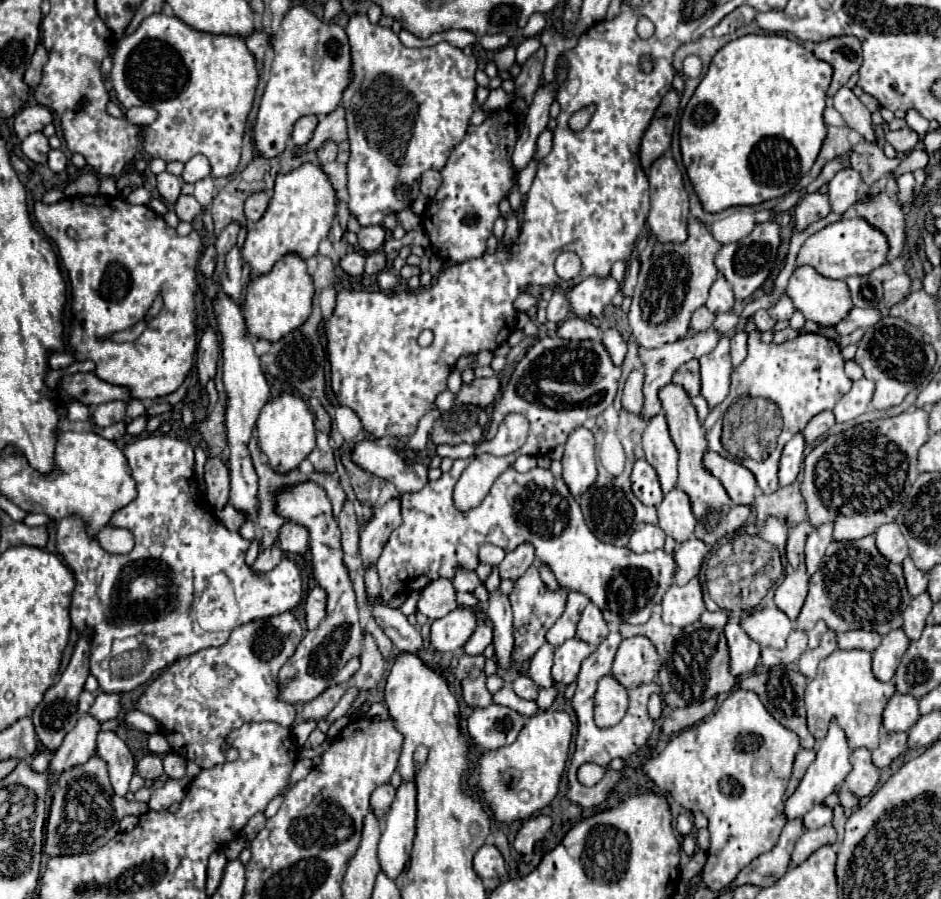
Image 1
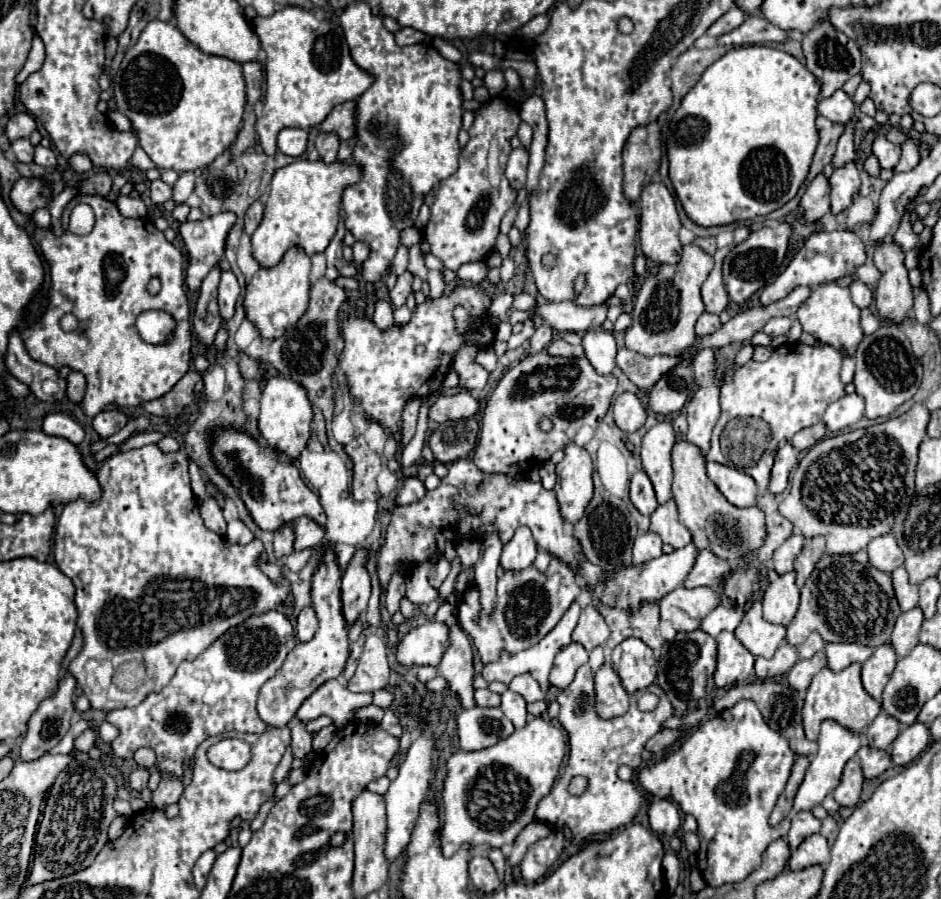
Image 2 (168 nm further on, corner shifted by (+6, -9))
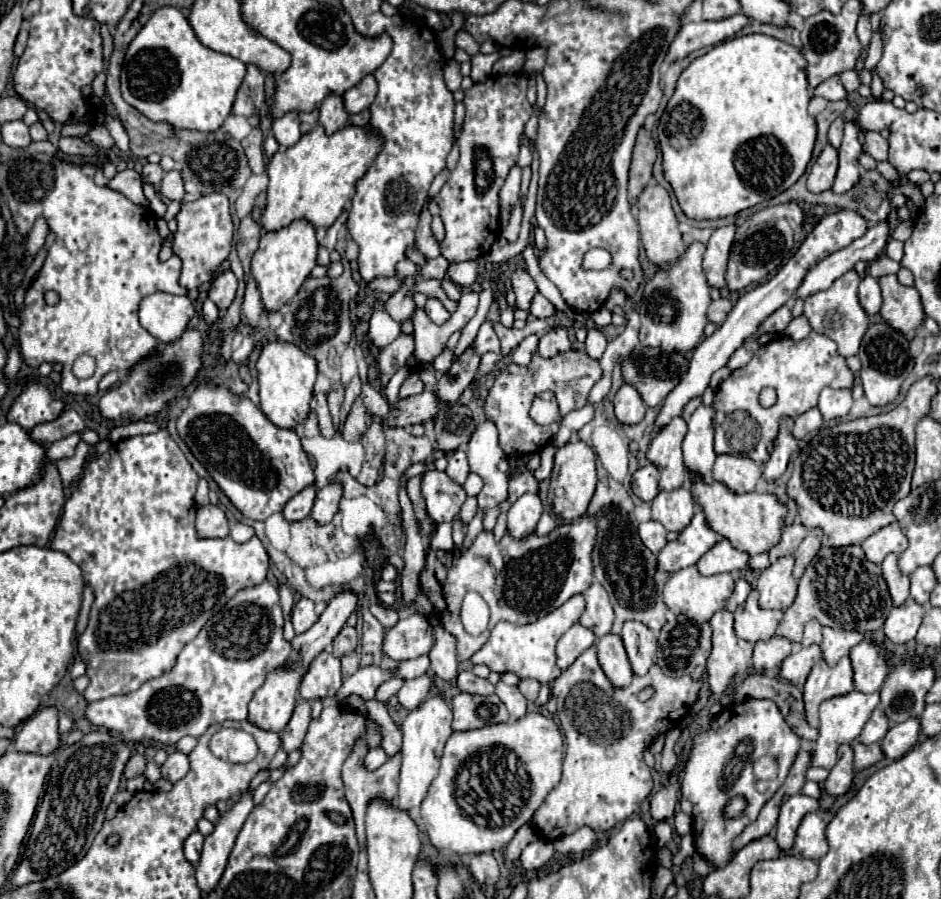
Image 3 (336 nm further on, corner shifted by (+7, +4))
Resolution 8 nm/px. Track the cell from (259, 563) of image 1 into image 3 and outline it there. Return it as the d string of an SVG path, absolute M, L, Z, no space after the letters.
M306 487L304 491L300 491L296 497L292 497L282 515L286 521L294 523L294 521L302 521L310 515L310 509L312 509L312 503L314 503L314 487Z

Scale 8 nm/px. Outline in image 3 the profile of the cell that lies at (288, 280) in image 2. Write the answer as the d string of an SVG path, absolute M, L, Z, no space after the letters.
M298 219L280 231L264 233L260 237L260 247L252 257L252 279L260 289L266 311L280 311L298 293L300 285L316 267L316 251L316 231L312 223L304 219Z

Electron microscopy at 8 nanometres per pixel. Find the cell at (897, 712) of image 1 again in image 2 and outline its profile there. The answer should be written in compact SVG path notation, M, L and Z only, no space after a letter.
M881 710L877 718L867 726L865 738L871 748L889 750L891 742L897 738L899 732L901 732L901 724L893 716L887 716L887 712Z

